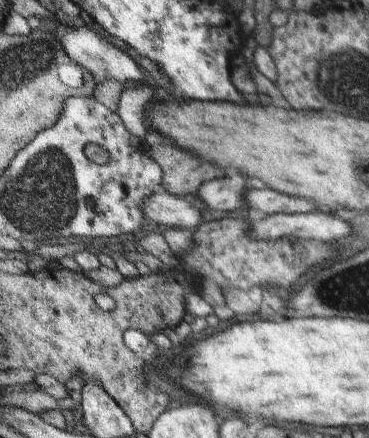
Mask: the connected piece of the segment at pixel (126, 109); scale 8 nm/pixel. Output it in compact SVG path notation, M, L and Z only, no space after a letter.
M137 85L137 87L127 89L125 95L123 95L123 101L120 103L121 109L118 112L125 120L127 129L133 135L141 137L141 139L144 139L147 133L144 125L145 117L147 117L145 105L152 97L155 97L155 87L151 87L151 85Z

